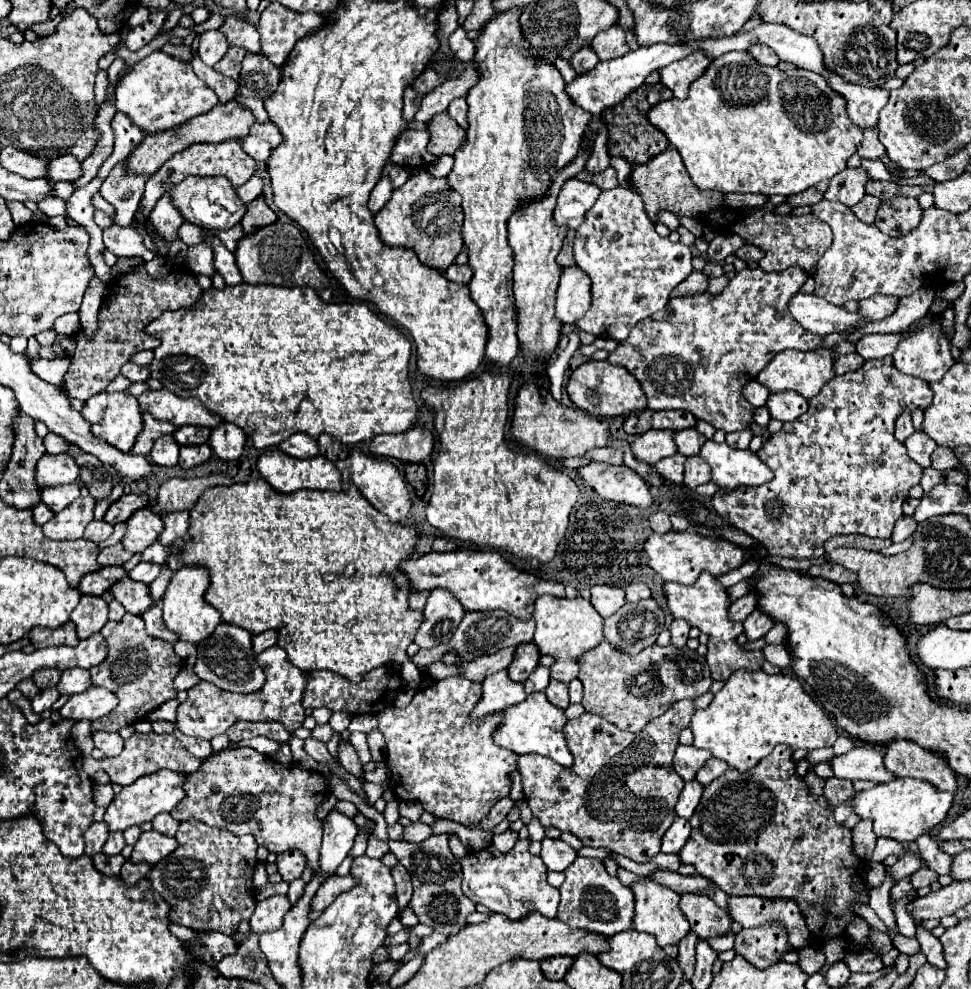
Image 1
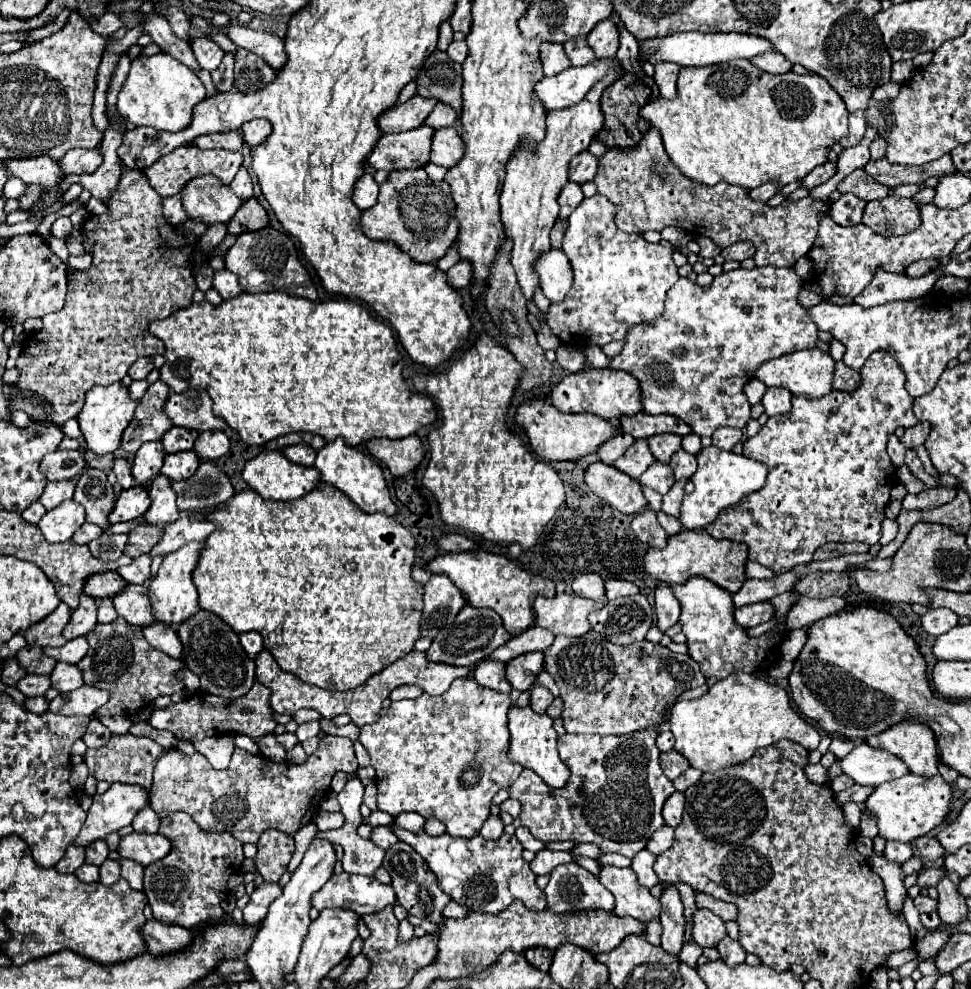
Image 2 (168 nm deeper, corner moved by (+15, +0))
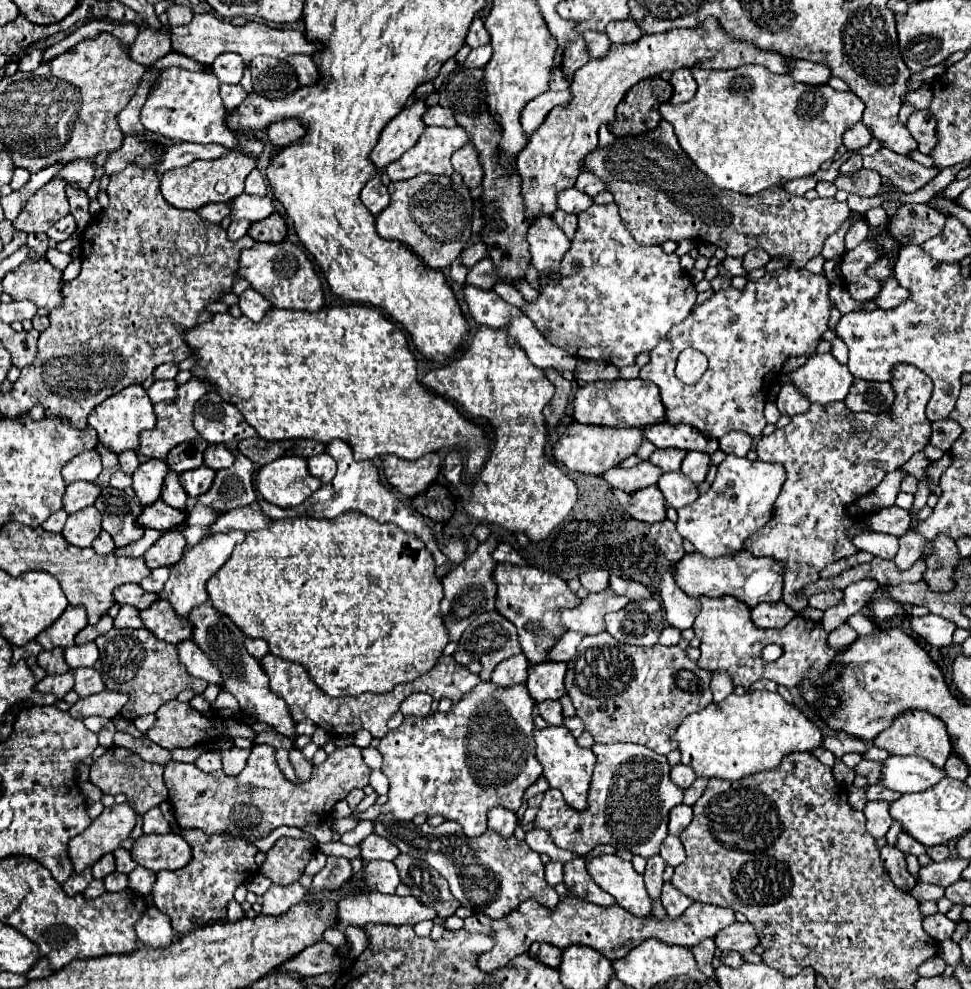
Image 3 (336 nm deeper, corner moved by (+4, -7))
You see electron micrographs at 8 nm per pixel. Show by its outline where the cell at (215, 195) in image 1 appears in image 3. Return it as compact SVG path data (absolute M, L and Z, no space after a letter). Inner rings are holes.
M238 195L232 199L230 205L230 219L248 219L248 221L260 221L274 213L274 199L272 197L256 197L256 195Z

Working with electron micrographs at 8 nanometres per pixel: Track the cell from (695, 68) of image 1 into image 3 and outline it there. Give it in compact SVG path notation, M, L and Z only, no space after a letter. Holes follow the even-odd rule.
M678 69L672 73L672 79L670 79L670 85L672 85L672 97L670 97L670 103L686 103L694 97L696 93L696 81L694 77L690 75L688 69Z

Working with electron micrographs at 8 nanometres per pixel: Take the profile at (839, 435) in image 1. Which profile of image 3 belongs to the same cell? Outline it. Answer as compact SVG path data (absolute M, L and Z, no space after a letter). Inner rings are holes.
M900 365L900 367L896 367L896 369L892 371L892 375L894 375L894 377L892 377L892 387L894 387L894 391L896 391L896 401L894 401L894 405L892 405L892 415L884 415L884 413L882 413L882 415L860 413L860 421L868 421L868 423L864 423L864 427L854 429L854 427L856 427L854 421L852 421L852 419L854 419L854 413L848 413L846 407L840 407L840 409L834 411L834 409L830 409L828 405L812 405L812 409L810 409L808 413L802 413L802 415L792 417L792 421L790 421L786 427L776 429L776 431L774 431L772 435L768 435L768 437L762 437L762 439L758 441L758 445L756 445L758 459L762 459L762 461L772 461L772 463L782 463L782 465L784 465L784 469L786 469L786 483L784 483L782 491L780 491L780 497L778 497L778 501L776 501L774 515L772 515L770 523L764 525L760 531L756 531L756 533L748 539L746 551L750 551L750 553L756 555L756 557L774 557L776 561L782 561L782 563L784 563L786 571L784 571L784 597L782 597L782 601L784 601L788 607L792 607L794 613L800 613L800 611L806 609L808 597L802 595L802 589L808 587L810 583L818 581L818 575L820 575L820 571L822 571L826 565L830 565L830 563L834 563L834 561L838 561L838 559L844 559L844 557L850 557L850 555L858 553L858 549L852 545L852 537L854 537L856 533L864 531L864 523L866 523L868 515L866 515L866 513L854 513L854 515L852 515L852 513L848 511L848 507L850 507L858 497L862 497L862 495L866 495L866 493L870 493L870 491L874 491L874 489L878 487L878 483L884 479L886 473L900 469L900 465L904 465L914 453L922 451L922 449L930 443L930 421L928 421L924 409L926 409L926 403L928 403L928 399L930 399L930 395L932 395L932 381L930 381L924 373L920 373L920 369L916 369L916 367L912 367L912 365Z

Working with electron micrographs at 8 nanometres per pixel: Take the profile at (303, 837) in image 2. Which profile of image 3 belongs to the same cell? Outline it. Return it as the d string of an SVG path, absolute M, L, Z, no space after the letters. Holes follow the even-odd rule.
M316 851L316 855L310 859L310 863L306 867L306 873L308 875L316 875L324 867L324 863L326 863L326 855L322 855L320 851Z

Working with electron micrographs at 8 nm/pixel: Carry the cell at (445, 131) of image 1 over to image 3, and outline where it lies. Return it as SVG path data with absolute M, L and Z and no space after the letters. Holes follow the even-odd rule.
M468 143L462 149L458 149L452 155L452 165L454 165L456 173L460 173L464 177L464 183L470 189L476 189L482 183L484 169L482 169L482 163L478 159L478 151L476 151L476 147L472 143Z

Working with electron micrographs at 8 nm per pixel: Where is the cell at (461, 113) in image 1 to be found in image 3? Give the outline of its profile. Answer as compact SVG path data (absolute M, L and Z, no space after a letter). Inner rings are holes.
M432 105L428 107L428 111L422 115L426 125L438 125L438 127L454 127L456 119L452 115L452 111L440 107L440 105Z

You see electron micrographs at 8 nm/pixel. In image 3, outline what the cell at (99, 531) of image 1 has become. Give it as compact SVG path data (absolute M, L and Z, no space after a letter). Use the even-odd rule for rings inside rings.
M102 531L102 533L94 539L92 549L96 549L96 553L100 553L100 555L106 555L106 553L114 553L116 545L114 545L112 537L110 537L106 531Z

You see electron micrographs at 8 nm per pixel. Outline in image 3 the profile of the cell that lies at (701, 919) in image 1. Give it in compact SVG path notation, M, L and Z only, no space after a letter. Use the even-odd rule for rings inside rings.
M738 921L732 923L730 927L722 929L714 941L720 951L730 949L730 951L738 951L738 953L754 949L760 943L760 939L750 923L738 923Z

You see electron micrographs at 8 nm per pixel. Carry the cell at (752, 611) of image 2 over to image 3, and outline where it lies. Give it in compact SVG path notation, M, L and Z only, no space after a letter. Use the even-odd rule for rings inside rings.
M782 601L780 603L760 603L756 609L752 609L752 621L760 629L782 629L784 625L788 625L788 621L794 615L796 613Z

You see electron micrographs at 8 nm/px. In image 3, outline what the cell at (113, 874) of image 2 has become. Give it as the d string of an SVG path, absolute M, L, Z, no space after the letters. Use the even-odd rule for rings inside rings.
M112 873L108 877L104 877L104 887L106 891L124 891L128 887L128 877L124 873Z

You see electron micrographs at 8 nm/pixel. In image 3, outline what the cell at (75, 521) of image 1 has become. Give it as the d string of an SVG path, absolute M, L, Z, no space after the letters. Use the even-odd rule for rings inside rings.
M88 507L88 509L80 509L72 515L68 515L68 521L64 525L64 539L70 545L76 547L90 547L92 541L98 537L98 533L102 531L100 527L102 523L102 515L98 513L96 507Z

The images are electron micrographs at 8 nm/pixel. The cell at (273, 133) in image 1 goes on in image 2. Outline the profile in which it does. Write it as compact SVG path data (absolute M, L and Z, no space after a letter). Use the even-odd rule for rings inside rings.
M251 120L241 126L241 134L243 134L245 144L255 148L271 134L271 124L269 120Z

